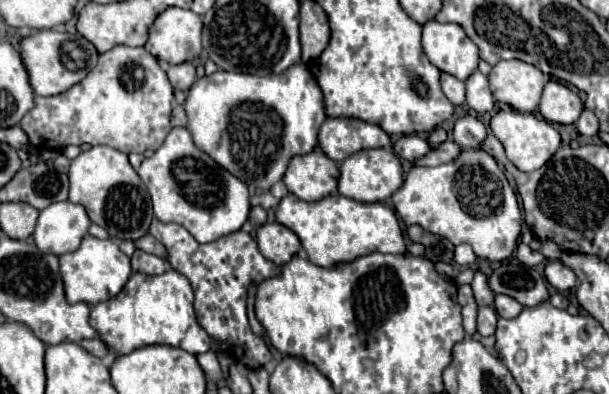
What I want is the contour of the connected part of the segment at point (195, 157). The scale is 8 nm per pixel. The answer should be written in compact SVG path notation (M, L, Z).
M172 128L164 144L140 164L138 176L150 192L154 216L162 222L182 224L200 244L232 234L248 220L248 186L218 166L206 152L198 150L186 128Z

